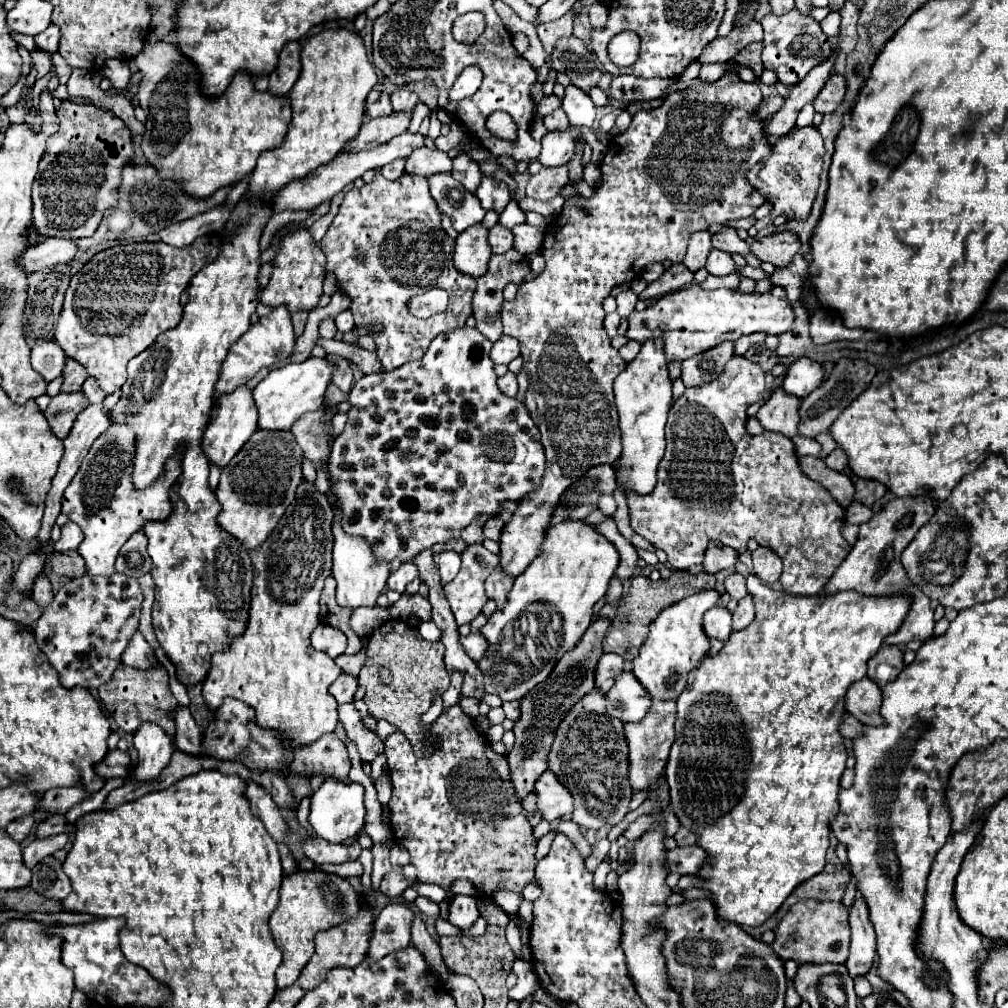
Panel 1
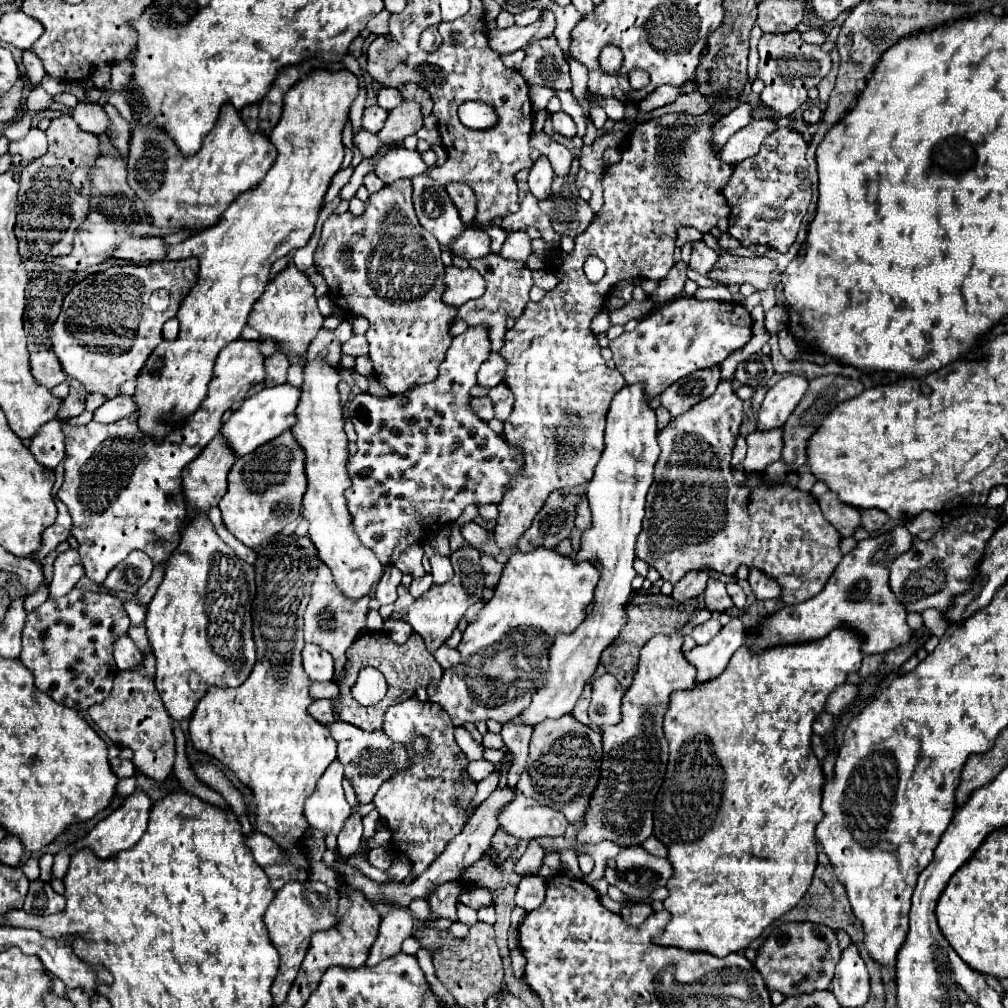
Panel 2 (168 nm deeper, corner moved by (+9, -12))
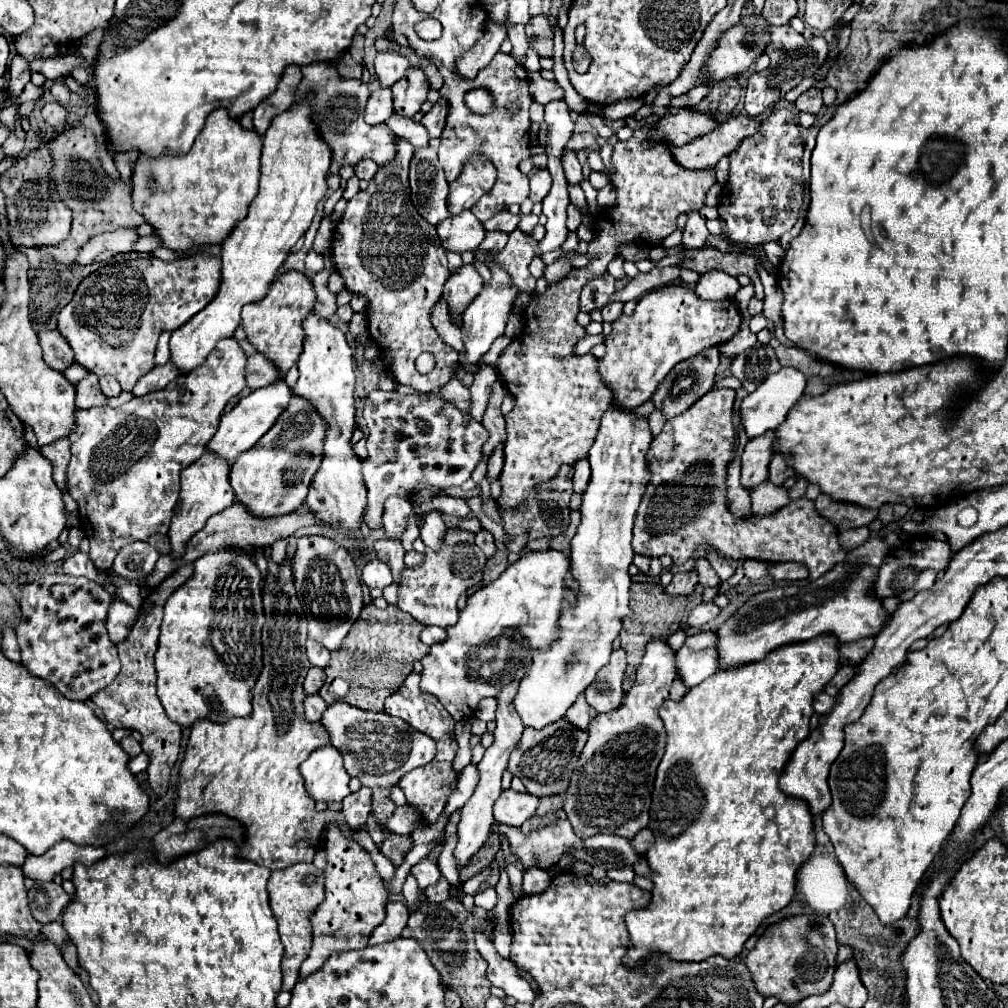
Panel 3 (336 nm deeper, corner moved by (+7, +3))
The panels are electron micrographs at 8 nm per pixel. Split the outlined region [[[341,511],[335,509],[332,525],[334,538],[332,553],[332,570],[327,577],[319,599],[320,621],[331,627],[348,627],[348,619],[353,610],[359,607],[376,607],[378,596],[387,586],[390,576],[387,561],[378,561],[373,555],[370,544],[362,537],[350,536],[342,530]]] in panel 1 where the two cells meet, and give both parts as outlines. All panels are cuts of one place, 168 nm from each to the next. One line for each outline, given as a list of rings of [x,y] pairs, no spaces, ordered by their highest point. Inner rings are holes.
[[[335,509],[332,525],[334,543],[331,570],[336,583],[335,598],[338,604],[350,610],[359,607],[376,607],[376,600],[383,593],[382,590],[387,586],[387,579],[390,576],[388,562],[376,560],[370,544],[362,537],[348,535],[342,530],[340,520],[341,511]]]
[[[332,574],[327,577],[324,588],[321,591],[319,599],[320,621],[331,627],[348,627],[348,619],[353,610],[345,608],[344,605],[338,604],[335,598],[336,583]]]

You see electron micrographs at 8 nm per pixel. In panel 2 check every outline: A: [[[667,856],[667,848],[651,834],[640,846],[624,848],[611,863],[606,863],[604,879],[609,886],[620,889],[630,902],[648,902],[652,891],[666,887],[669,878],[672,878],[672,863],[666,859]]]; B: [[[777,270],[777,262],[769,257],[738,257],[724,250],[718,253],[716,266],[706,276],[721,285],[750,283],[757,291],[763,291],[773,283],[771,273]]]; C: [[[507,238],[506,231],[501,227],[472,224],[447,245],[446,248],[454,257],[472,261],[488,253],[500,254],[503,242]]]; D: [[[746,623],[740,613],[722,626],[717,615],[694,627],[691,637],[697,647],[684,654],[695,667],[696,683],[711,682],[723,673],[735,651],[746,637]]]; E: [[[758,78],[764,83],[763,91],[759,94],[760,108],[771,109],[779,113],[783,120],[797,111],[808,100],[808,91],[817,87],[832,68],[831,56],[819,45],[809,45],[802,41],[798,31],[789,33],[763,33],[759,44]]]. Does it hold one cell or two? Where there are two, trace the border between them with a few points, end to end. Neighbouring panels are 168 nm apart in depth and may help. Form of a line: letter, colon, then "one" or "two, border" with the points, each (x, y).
A: two, border (639, 846), (651, 854), (665, 858)
B: one
C: two, border (477, 226), (488, 236), (489, 248), (492, 252)
D: two, border (722, 626), (707, 643), (697, 646)
E: one

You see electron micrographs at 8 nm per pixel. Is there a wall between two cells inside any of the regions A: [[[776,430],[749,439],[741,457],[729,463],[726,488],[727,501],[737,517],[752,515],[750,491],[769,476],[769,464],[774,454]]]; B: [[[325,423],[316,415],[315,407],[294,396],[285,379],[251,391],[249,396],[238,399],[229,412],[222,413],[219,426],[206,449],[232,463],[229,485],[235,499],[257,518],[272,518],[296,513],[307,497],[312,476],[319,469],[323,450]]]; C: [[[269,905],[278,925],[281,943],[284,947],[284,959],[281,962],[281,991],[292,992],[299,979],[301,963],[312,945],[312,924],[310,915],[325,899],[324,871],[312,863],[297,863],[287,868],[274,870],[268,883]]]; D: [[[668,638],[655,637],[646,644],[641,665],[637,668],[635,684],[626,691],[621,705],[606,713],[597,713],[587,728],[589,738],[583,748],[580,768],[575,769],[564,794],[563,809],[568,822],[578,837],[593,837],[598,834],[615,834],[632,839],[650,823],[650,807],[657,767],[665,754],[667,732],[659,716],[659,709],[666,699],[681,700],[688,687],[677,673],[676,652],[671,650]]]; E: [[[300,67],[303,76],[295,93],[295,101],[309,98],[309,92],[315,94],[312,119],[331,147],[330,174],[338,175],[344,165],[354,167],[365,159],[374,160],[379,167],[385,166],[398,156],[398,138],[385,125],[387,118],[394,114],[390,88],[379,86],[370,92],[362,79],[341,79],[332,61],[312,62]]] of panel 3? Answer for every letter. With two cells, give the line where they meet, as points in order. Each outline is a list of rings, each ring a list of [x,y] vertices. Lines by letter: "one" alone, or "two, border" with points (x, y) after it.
A: two, border (740, 457), (741, 483), (749, 491)
B: two, border (293, 395), (286, 408), (270, 428), (253, 446), (243, 451), (233, 463)
C: one
D: one
E: two, border (370, 92), (363, 109), (363, 118), (370, 124), (384, 123)

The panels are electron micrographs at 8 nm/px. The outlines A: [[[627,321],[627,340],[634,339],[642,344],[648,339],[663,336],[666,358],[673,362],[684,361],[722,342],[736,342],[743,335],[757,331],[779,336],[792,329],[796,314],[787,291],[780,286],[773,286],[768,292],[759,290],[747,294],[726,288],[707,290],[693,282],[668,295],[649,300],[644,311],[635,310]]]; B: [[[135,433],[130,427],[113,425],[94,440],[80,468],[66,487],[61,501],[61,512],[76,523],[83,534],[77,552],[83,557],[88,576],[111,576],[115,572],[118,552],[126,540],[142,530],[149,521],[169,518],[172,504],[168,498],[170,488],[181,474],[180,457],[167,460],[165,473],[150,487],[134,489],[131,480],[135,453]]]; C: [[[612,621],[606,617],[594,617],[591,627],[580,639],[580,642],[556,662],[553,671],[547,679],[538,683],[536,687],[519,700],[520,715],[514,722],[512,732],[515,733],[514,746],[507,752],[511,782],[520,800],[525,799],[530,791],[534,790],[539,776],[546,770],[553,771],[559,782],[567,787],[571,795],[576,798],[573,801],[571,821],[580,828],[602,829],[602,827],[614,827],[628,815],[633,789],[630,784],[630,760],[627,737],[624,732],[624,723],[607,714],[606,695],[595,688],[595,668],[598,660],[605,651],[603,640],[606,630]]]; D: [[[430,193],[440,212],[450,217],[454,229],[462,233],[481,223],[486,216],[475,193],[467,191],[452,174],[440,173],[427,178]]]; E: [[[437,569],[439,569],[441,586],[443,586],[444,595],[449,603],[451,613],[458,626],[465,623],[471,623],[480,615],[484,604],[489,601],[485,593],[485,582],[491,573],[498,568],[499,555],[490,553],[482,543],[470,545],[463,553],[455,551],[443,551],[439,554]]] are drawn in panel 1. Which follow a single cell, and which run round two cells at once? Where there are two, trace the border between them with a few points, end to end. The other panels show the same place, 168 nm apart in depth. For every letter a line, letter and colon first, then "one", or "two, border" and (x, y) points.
A: one
B: one
C: two, border (594, 688), (567, 712), (554, 730), (553, 741), (546, 756), (547, 769)
D: one
E: two, border (460, 554), (459, 570), (443, 586)

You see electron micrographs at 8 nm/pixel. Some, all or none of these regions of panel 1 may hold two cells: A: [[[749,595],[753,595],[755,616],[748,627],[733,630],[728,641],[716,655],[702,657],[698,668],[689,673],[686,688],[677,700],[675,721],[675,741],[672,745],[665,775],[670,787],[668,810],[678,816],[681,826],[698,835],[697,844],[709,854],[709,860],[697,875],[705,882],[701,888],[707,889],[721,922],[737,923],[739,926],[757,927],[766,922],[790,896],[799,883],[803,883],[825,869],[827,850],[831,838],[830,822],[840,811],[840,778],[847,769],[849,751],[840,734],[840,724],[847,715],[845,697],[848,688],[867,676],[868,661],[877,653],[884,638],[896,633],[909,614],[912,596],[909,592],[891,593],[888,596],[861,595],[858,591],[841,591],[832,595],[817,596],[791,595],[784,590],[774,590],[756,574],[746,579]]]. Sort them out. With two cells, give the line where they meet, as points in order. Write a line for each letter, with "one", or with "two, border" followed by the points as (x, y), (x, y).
A: one

